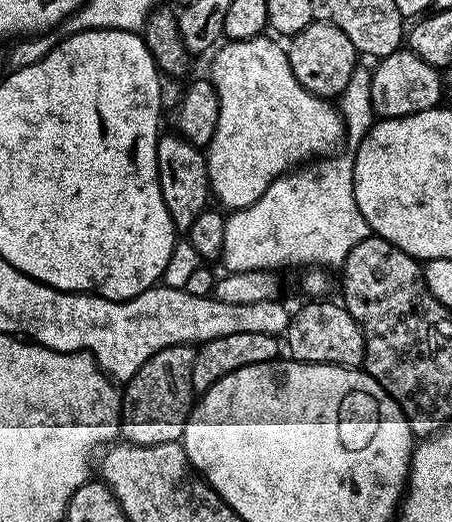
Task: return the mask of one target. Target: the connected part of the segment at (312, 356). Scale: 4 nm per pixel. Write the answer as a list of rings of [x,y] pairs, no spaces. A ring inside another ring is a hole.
[[[307,301],[307,304],[287,319],[285,347],[296,363],[320,363],[334,367],[358,368],[363,362],[363,334],[346,307],[327,301]]]

